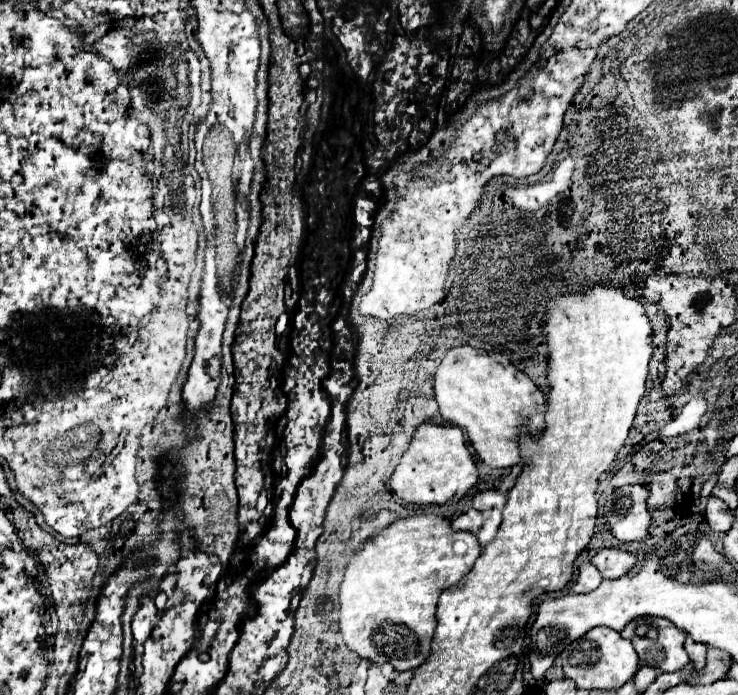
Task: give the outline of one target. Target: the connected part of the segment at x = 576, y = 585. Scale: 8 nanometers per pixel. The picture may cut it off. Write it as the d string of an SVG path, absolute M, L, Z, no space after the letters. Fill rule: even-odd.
M582 563L576 571L576 581L572 583L574 593L588 593L602 583L600 571L592 563Z

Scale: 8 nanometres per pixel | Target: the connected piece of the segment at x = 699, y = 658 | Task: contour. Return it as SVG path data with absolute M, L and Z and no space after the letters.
M686 639L686 643L684 643L684 647L686 647L686 653L688 653L688 657L692 659L692 663L694 663L694 669L698 671L700 667L704 667L704 657L706 657L706 647L704 645L700 645L700 643L696 643L694 639Z

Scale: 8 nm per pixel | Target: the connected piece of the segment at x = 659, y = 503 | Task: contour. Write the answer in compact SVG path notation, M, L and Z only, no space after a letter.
M658 471L650 477L650 483L646 485L650 495L648 495L648 507L670 507L676 501L676 479L670 471Z

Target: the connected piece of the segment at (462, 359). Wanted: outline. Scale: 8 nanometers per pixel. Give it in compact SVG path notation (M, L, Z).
M470 345L446 351L434 373L434 395L440 415L466 431L476 455L490 467L512 467L520 463L520 425L526 423L534 433L544 429L544 393L506 357L498 359Z

